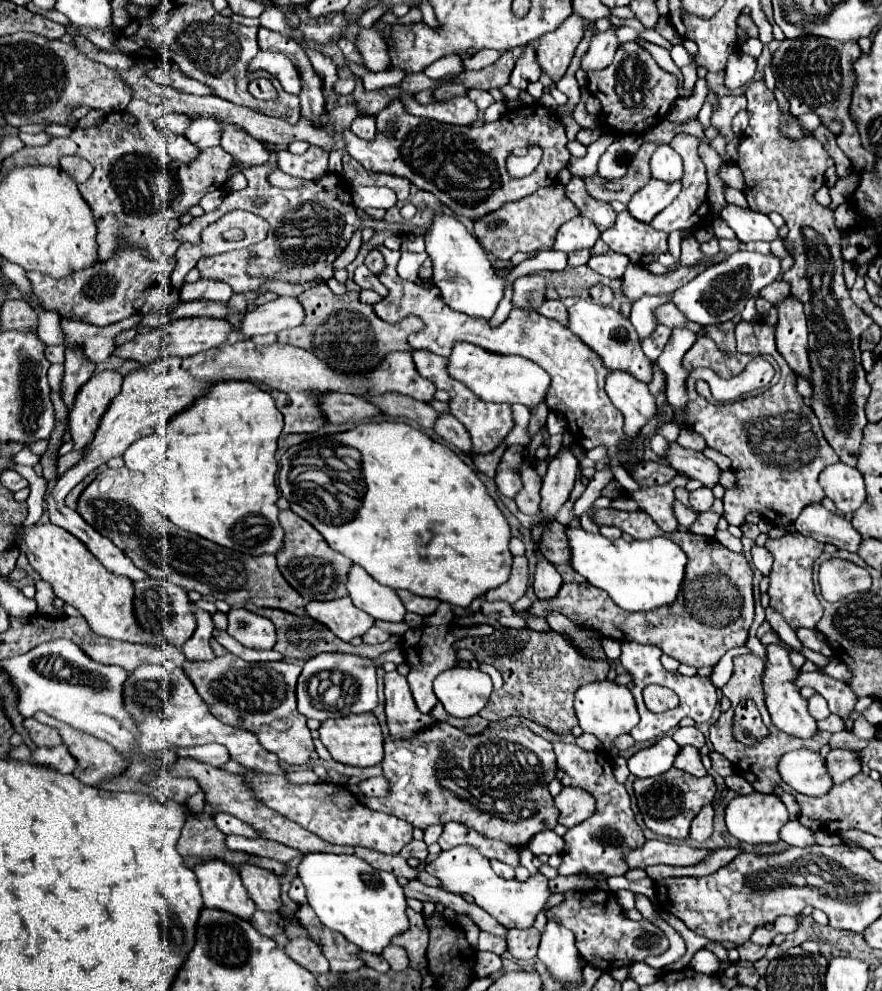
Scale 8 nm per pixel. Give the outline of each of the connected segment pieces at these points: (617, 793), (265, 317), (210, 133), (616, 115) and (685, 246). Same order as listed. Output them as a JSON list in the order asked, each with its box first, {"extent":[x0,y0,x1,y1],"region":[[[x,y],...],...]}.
[{"extent":[551,741,645,877],"region":[[[551,741],[555,755],[557,755],[557,765],[559,769],[565,771],[565,777],[561,779],[563,785],[573,785],[581,787],[587,793],[591,793],[597,801],[597,811],[593,817],[587,821],[571,827],[563,841],[565,849],[561,853],[561,865],[559,875],[575,875],[575,873],[603,873],[607,877],[613,875],[625,875],[629,869],[625,861],[621,859],[627,849],[639,847],[645,843],[645,837],[641,833],[641,827],[635,823],[635,815],[631,811],[631,801],[629,793],[625,791],[623,785],[619,785],[613,779],[611,773],[611,753],[605,753],[603,749],[597,751],[585,751],[575,743],[563,743],[563,741]]]},{"extent":[243,297,305,337],"region":[[[277,297],[265,305],[255,307],[243,319],[245,337],[279,333],[283,329],[293,329],[305,319],[305,309],[297,297]]]},{"extent":[185,119,221,149],"region":[[[197,119],[197,121],[191,121],[191,125],[187,127],[185,139],[189,139],[199,149],[215,147],[221,141],[221,129],[211,119]]]},{"extent":[587,43,677,129],"region":[[[621,43],[613,63],[601,71],[587,71],[587,89],[603,105],[601,121],[617,129],[635,129],[657,123],[667,117],[673,101],[677,99],[677,85],[673,85],[673,75],[663,71],[651,53],[637,43]]]},{"extent":[679,237,711,266],"region":[[[695,237],[684,238],[681,242],[681,255],[679,259],[680,265],[691,266],[705,263],[709,266],[711,258],[708,258],[700,251],[700,244]]]}]

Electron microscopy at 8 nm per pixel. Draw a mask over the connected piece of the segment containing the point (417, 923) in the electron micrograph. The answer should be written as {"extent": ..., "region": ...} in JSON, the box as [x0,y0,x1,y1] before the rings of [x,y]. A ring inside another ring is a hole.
{"extent":[391,909,429,969],"region":[[[407,909],[407,917],[409,917],[409,929],[407,933],[399,933],[397,937],[393,937],[391,945],[401,945],[407,949],[411,965],[417,965],[419,969],[427,965],[425,959],[425,951],[427,951],[427,943],[429,943],[429,929],[425,925],[425,919],[421,913],[415,913],[413,909]]]}

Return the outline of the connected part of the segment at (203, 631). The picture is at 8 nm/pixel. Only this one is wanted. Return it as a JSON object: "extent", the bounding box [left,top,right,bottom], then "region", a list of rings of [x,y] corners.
{"extent":[183,603,215,661],"region":[[[191,603],[193,615],[197,619],[197,629],[193,633],[193,637],[183,645],[183,653],[189,661],[209,661],[215,657],[213,649],[211,649],[211,637],[213,637],[213,621],[211,621],[211,613],[199,609],[195,603]]]}

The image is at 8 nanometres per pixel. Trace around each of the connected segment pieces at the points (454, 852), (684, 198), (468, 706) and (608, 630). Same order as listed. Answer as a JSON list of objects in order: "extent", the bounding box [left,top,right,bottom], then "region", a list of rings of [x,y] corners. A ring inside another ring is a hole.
[{"extent":[425,845,553,929],"region":[[[459,845],[449,851],[441,851],[441,855],[425,865],[425,871],[441,881],[441,887],[449,893],[471,895],[473,901],[487,911],[491,917],[497,917],[501,925],[507,929],[529,929],[535,923],[539,911],[545,909],[547,899],[553,895],[549,889],[549,879],[543,873],[531,875],[527,881],[505,881],[497,877],[489,865],[489,861],[471,845]]]},{"extent":[651,133,709,233],"region":[[[677,133],[673,137],[673,141],[669,143],[683,159],[683,179],[681,179],[681,193],[675,197],[675,201],[663,209],[661,213],[657,213],[657,217],[653,217],[651,225],[655,229],[661,229],[665,233],[677,231],[677,229],[687,229],[687,227],[703,227],[707,223],[707,215],[709,215],[709,205],[707,205],[707,175],[705,175],[705,163],[701,161],[699,153],[697,153],[697,137],[689,135],[689,133]]]},{"extent":[433,667,493,717],"region":[[[453,667],[439,673],[433,691],[453,717],[477,715],[493,691],[491,677],[473,667]]]},{"extent":[531,509,753,667],"region":[[[591,509],[593,523],[613,525],[623,529],[623,533],[635,539],[651,539],[664,536],[675,541],[689,557],[687,575],[681,587],[683,599],[677,599],[671,607],[653,609],[651,613],[629,613],[617,607],[611,597],[589,583],[564,583],[553,597],[553,601],[535,601],[531,613],[545,617],[547,611],[559,611],[577,625],[587,625],[601,631],[605,637],[617,641],[635,641],[657,645],[665,655],[675,657],[681,663],[707,667],[717,665],[719,659],[733,647],[741,647],[747,641],[747,629],[753,621],[753,589],[751,589],[751,569],[741,553],[725,549],[715,538],[691,532],[666,533],[645,511],[617,511],[617,509]]]}]

